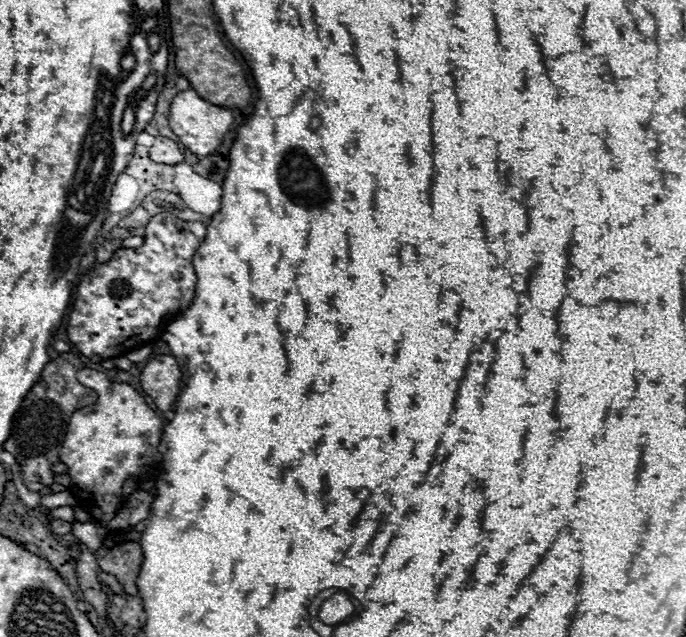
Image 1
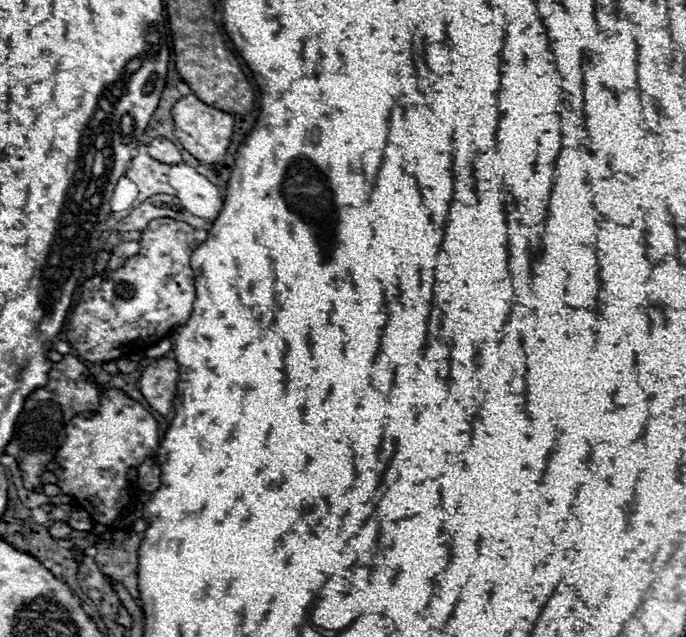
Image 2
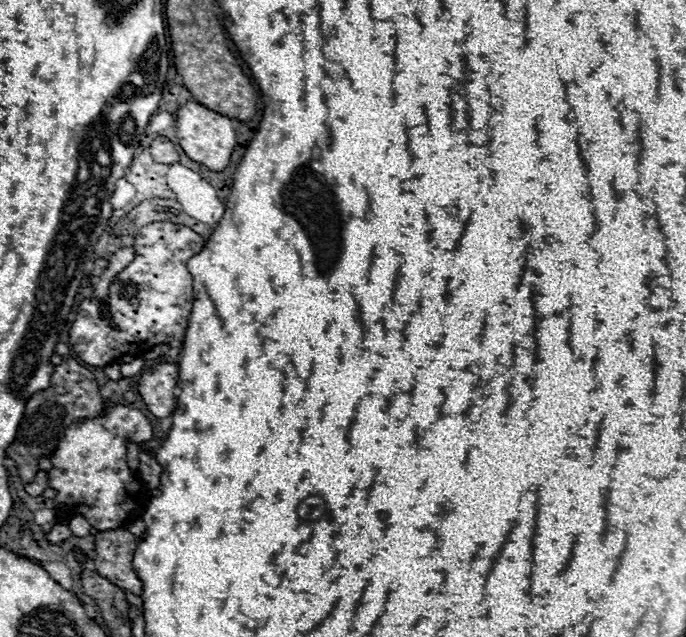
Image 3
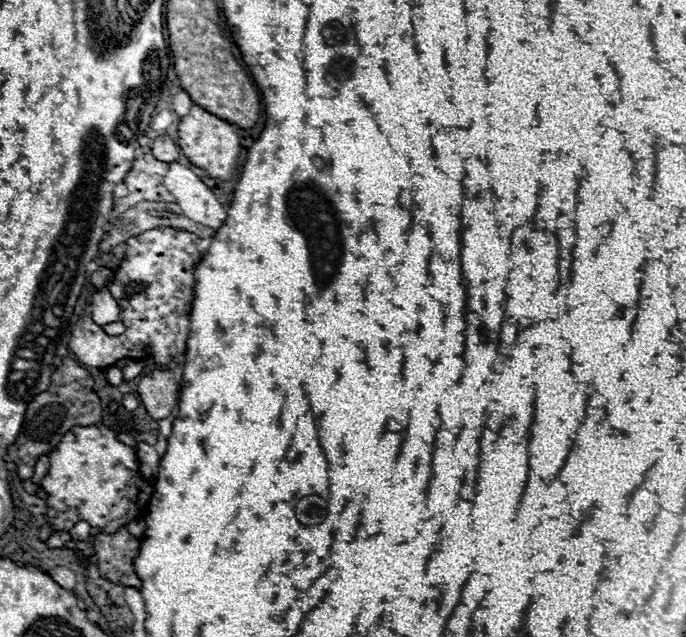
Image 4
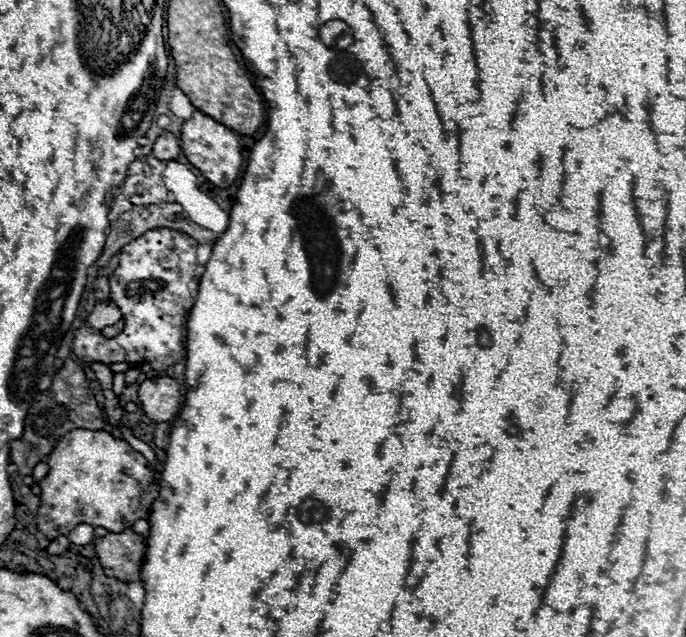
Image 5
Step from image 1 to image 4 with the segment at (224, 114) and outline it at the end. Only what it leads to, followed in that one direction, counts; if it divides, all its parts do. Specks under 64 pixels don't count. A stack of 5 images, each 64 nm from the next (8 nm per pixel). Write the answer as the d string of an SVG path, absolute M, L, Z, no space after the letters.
M192 104L190 112L180 118L178 146L182 148L182 152L186 154L186 158L194 166L204 168L208 172L208 176L220 178L220 180L228 180L232 176L232 172L236 168L238 152L240 152L240 142L238 142L238 136L234 132L234 126L230 122L206 112L204 108L200 108L196 104Z

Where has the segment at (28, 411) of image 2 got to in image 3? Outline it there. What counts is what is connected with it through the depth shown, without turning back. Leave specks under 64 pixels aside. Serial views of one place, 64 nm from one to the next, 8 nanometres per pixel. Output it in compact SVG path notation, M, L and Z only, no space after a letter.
M66 356L64 362L54 368L50 386L46 390L32 394L30 400L26 402L26 410L20 420L14 444L8 446L6 450L6 454L16 462L22 482L30 484L34 480L38 472L38 460L50 458L54 454L60 440L64 438L64 430L72 422L84 420L84 418L96 418L100 416L102 408L104 404L102 404L102 396L100 396L94 374L88 368L80 366L74 358Z

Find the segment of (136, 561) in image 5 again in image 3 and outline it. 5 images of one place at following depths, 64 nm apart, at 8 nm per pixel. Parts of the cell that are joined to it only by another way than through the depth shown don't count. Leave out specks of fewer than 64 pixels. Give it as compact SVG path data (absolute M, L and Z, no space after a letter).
M116 528L96 534L96 568L98 572L108 578L112 584L130 590L132 594L140 596L142 582L134 572L132 556L136 550L138 538L128 530Z

